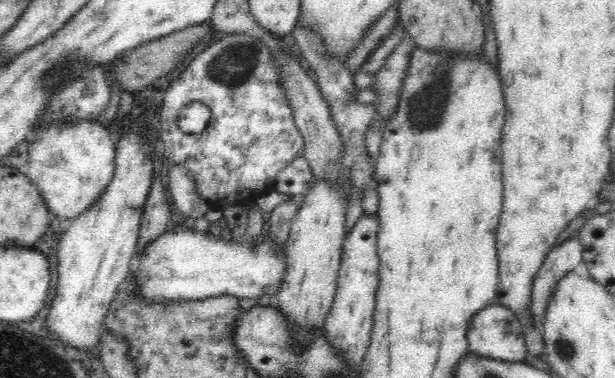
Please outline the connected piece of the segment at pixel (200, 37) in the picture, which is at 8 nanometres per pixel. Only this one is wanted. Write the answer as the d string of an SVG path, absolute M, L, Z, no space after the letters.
M206 21L140 44L140 46L127 52L121 61L113 62L110 66L111 79L118 80L122 90L129 93L135 94L137 91L146 89L147 86L150 86L162 76L173 72L178 64L186 65L193 54L193 50L198 45L208 44L214 39L213 32L212 24L210 24L210 21Z

